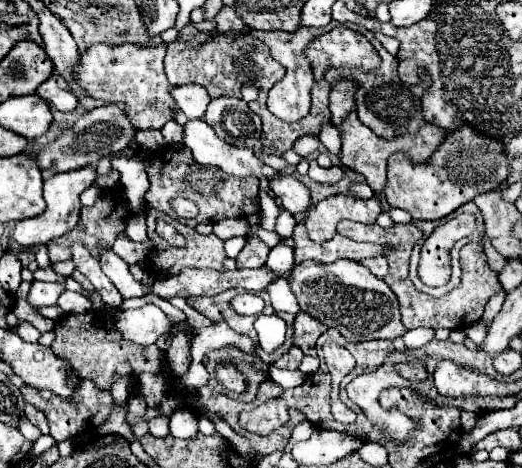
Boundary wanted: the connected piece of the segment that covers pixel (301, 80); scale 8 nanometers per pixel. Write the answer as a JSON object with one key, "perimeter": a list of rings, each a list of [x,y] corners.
{"perimeter":[[[332,21],[330,25],[326,25],[326,29],[312,29],[312,27],[310,27],[310,29],[298,29],[298,31],[294,31],[294,33],[286,33],[286,31],[252,31],[252,29],[246,27],[242,33],[232,33],[232,31],[230,31],[230,33],[224,33],[224,37],[236,39],[236,37],[240,37],[240,35],[252,35],[254,39],[260,39],[262,43],[266,43],[266,45],[270,47],[272,57],[286,67],[286,77],[284,77],[282,81],[278,81],[278,83],[270,89],[270,93],[268,93],[268,109],[270,109],[276,117],[280,117],[280,119],[284,119],[284,121],[298,121],[298,119],[306,117],[309,113],[311,106],[310,87],[312,87],[312,83],[314,83],[314,75],[312,75],[312,71],[310,71],[310,63],[308,63],[308,59],[304,57],[304,47],[306,47],[316,35],[328,33],[328,31],[334,29],[336,25],[338,25],[338,23]]]}

